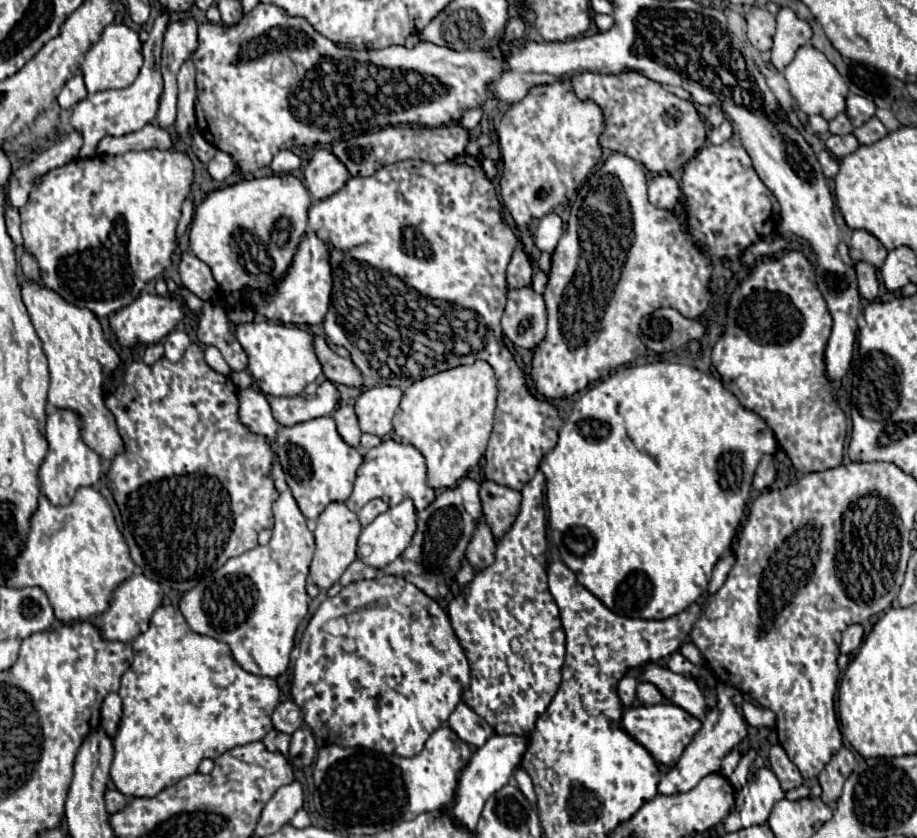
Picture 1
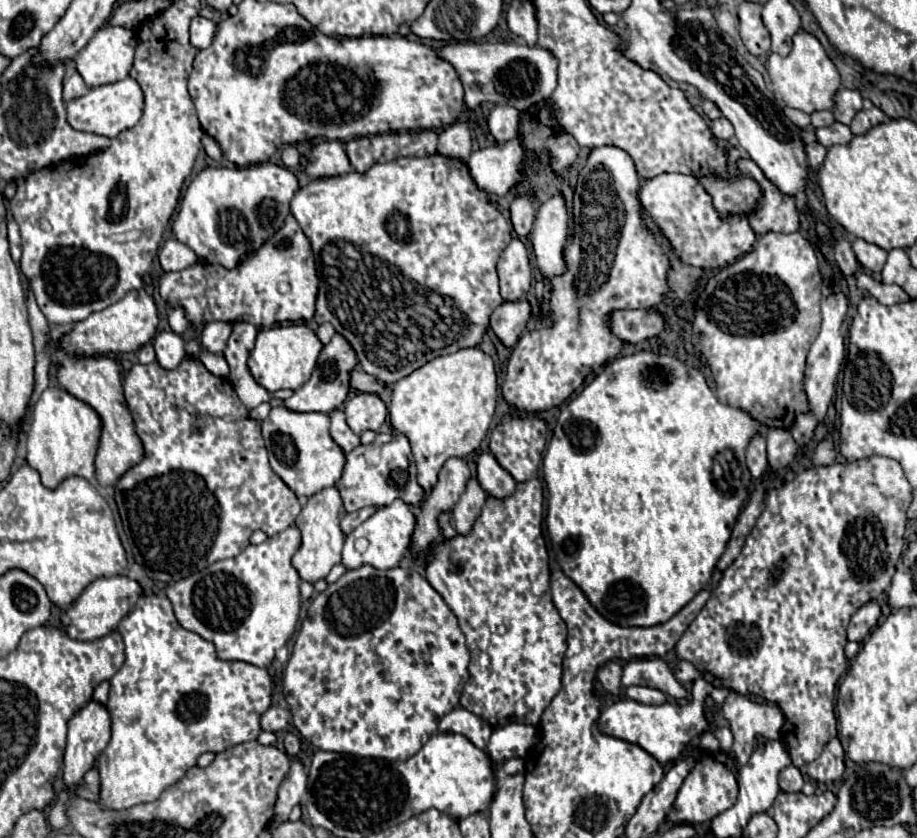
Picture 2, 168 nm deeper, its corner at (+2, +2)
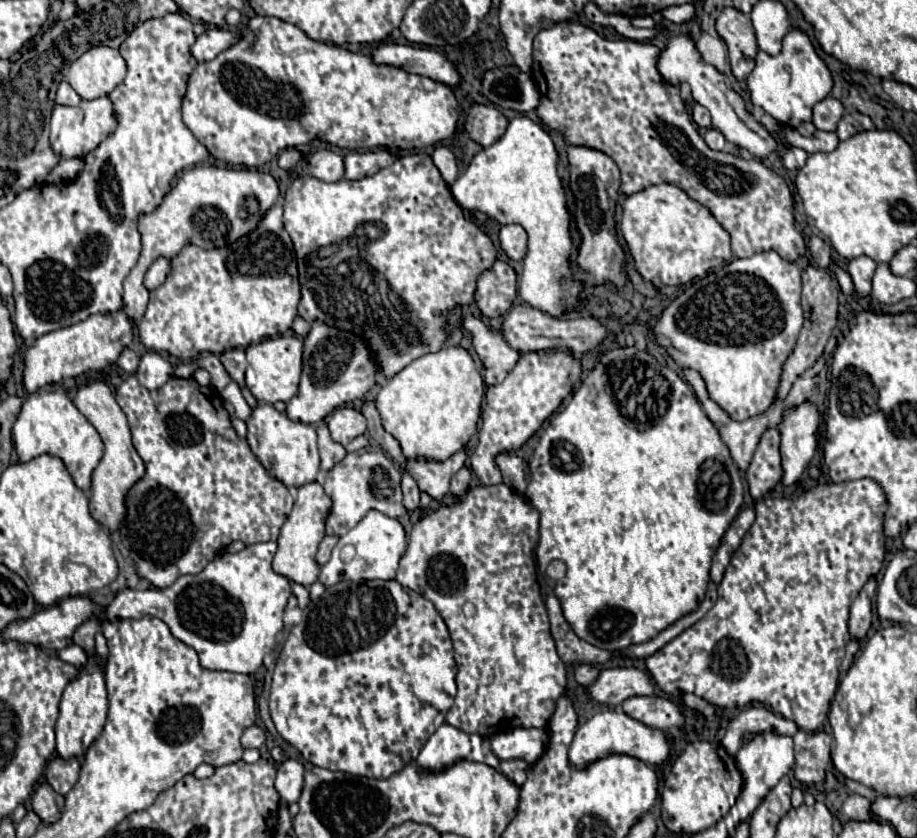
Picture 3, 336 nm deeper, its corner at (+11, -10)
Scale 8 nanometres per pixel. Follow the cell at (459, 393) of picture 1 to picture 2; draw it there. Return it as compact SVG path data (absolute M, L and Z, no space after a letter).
M465 348L455 354L435 358L433 362L427 362L421 370L415 370L413 374L409 374L407 378L399 380L393 386L391 402L389 402L391 426L409 438L415 464L419 470L419 484L425 492L429 492L437 484L437 476L449 458L453 456L467 458L479 448L481 440L485 438L491 426L495 404L497 404L495 366L493 360L481 348Z

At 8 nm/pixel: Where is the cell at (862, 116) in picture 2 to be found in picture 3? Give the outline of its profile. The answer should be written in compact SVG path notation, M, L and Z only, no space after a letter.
M846 112L842 116L842 120L838 122L838 128L836 128L836 134L840 140L848 140L852 134L856 132L862 132L862 130L870 130L874 128L872 120L862 116L860 112Z

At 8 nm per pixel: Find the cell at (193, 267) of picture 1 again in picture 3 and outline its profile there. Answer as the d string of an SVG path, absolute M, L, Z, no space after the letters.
M158 258L158 260L148 268L148 272L146 272L146 276L144 276L144 286L146 286L146 288L156 288L156 286L160 286L160 282L164 282L166 274L168 274L168 260L166 260L166 258Z

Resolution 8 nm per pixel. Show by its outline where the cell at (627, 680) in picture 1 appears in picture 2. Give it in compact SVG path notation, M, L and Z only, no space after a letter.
M609 662L605 666L601 666L597 680L603 684L605 690L609 690L611 694L619 694L621 692L621 676L623 676L623 668L619 662Z

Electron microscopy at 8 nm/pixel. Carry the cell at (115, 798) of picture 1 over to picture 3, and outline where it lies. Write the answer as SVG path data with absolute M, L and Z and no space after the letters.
M52 758L48 764L46 764L46 770L44 770L44 776L46 780L50 782L50 786L58 792L58 794L68 794L68 790L76 784L76 778L80 774L80 758Z

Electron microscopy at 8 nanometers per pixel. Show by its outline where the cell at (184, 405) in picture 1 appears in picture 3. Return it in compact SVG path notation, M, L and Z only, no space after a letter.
M130 376L128 380L124 380L118 386L118 390L116 390L116 402L118 402L118 406L124 410L124 414L128 418L128 424L130 424L130 430L132 430L132 444L138 450L138 454L142 456L142 460L146 462L146 474L144 474L144 478L130 490L130 494L126 498L128 514L126 514L126 520L122 522L122 528L120 528L122 544L128 548L130 558L134 560L134 566L136 566L136 570L138 570L138 574L142 578L146 578L156 588L168 588L168 586L172 586L172 582L176 582L176 578L180 578L184 574L198 574L200 570L204 570L204 566L212 558L216 558L216 554L222 550L222 546L226 546L226 544L230 544L234 540L242 540L244 544L252 544L252 542L268 542L268 540L274 542L278 538L280 526L284 524L284 518L288 516L288 510L292 510L292 502L294 502L292 490L288 486L284 486L280 480L276 480L276 478L272 478L268 474L268 470L252 454L252 450L246 444L246 440L236 438L236 432L232 430L230 416L224 410L222 398L218 396L218 392L214 388L204 388L198 382L192 382L192 378L190 380L184 380L184 378L176 378L174 376L160 390L150 392L150 390L144 390L144 386L140 386L140 382L138 382L136 376Z

